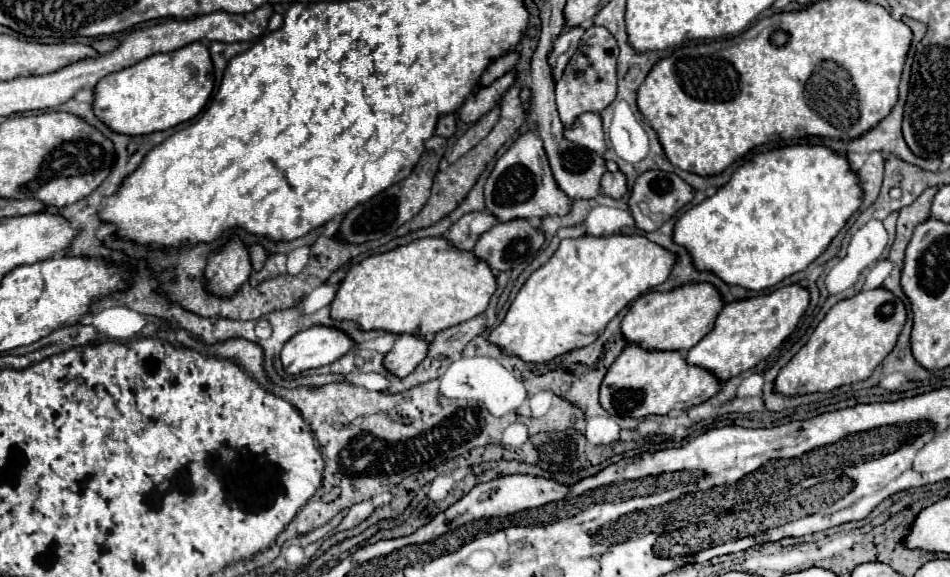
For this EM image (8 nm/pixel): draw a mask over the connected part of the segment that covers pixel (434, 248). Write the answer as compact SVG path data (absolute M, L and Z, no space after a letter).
M444 236L420 238L406 246L398 246L390 252L368 256L360 264L352 266L332 302L332 318L356 320L364 330L374 328L392 334L412 332L418 336L430 336L482 314L488 308L488 302L496 292L496 286L498 284L492 268L486 268L482 260L474 260L474 252L462 252L454 248L454 244L450 244L450 240L446 240Z

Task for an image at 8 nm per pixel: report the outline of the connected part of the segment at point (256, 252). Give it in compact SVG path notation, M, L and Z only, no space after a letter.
M252 244L250 246L250 260L252 260L254 270L260 270L262 268L266 256L268 256L268 252L266 252L266 248L262 244Z

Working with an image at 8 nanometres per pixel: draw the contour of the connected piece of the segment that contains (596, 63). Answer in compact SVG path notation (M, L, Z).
M590 26L574 56L570 58L562 78L556 82L556 106L564 126L570 126L574 118L582 112L600 112L616 96L616 64L618 64L618 44L614 36L602 26Z

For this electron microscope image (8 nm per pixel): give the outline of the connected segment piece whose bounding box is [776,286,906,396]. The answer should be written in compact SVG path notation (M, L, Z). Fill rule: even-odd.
M882 286L836 302L818 324L810 340L780 370L776 378L776 392L788 396L828 392L842 384L868 378L874 368L892 352L904 322L906 304Z

